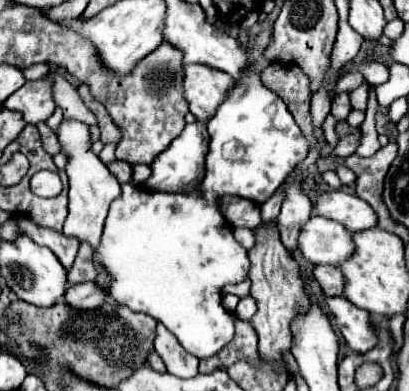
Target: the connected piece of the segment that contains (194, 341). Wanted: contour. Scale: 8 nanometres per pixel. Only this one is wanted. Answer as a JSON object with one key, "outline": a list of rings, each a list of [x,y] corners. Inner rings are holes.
{"outline":[[[265,19],[259,33],[255,35],[253,47],[247,51],[247,63],[241,69],[239,81],[231,87],[227,99],[217,107],[217,113],[207,123],[211,141],[207,153],[207,171],[201,187],[191,193],[151,193],[135,183],[125,183],[121,187],[121,197],[111,203],[101,247],[95,255],[95,259],[113,277],[111,297],[117,303],[127,305],[131,311],[151,315],[163,323],[179,339],[181,347],[199,359],[217,355],[217,351],[221,351],[233,339],[235,317],[221,305],[221,289],[227,283],[245,281],[251,267],[247,249],[243,249],[241,243],[237,243],[233,237],[233,227],[225,223],[225,217],[217,207],[217,199],[221,199],[221,195],[237,195],[255,203],[265,203],[265,199],[269,199],[273,191],[279,189],[293,167],[309,153],[309,141],[293,121],[287,105],[261,81],[261,71],[267,65],[265,51],[271,45],[271,39],[273,21]]]}

